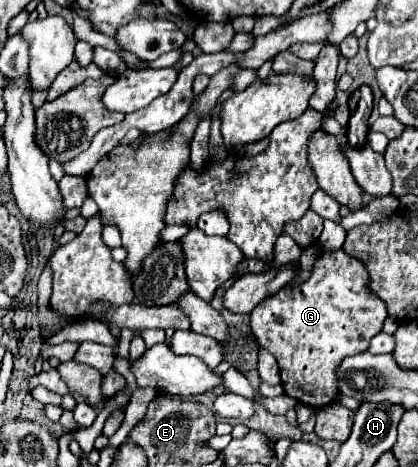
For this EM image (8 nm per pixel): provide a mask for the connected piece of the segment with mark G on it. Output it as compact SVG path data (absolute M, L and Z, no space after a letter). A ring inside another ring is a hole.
M323 250L309 278L297 286L299 262L293 268L293 282L285 284L279 294L261 300L251 312L251 330L259 346L277 358L285 394L311 408L321 408L331 404L339 394L335 370L341 358L367 350L369 340L381 332L387 310L369 290L365 264L345 254L345 250Z

